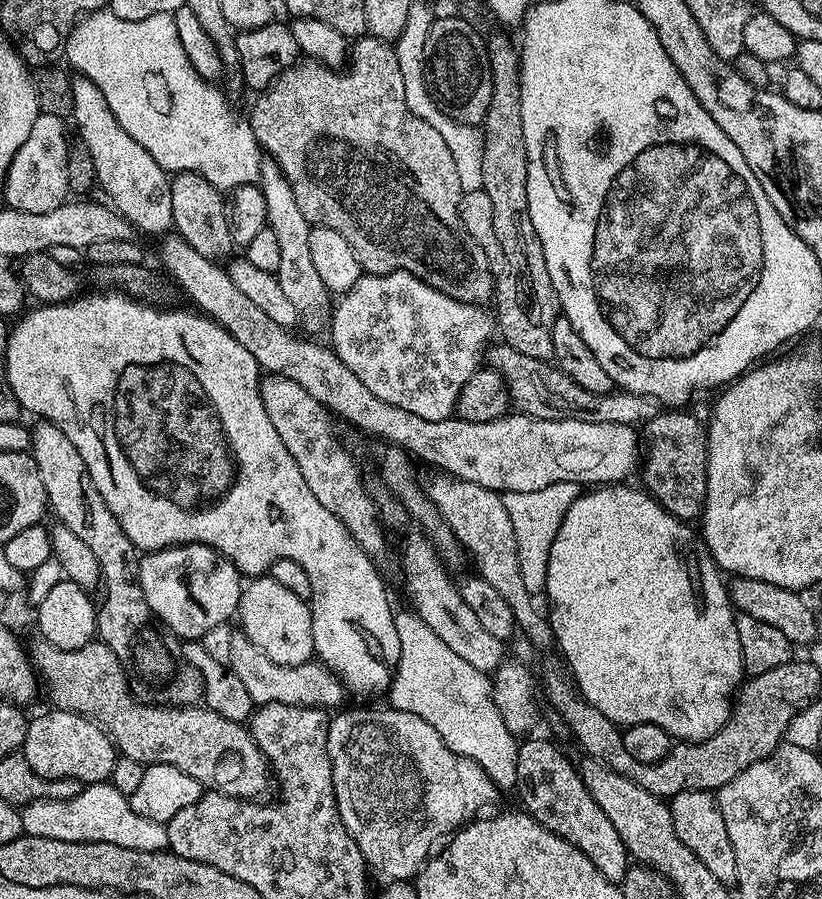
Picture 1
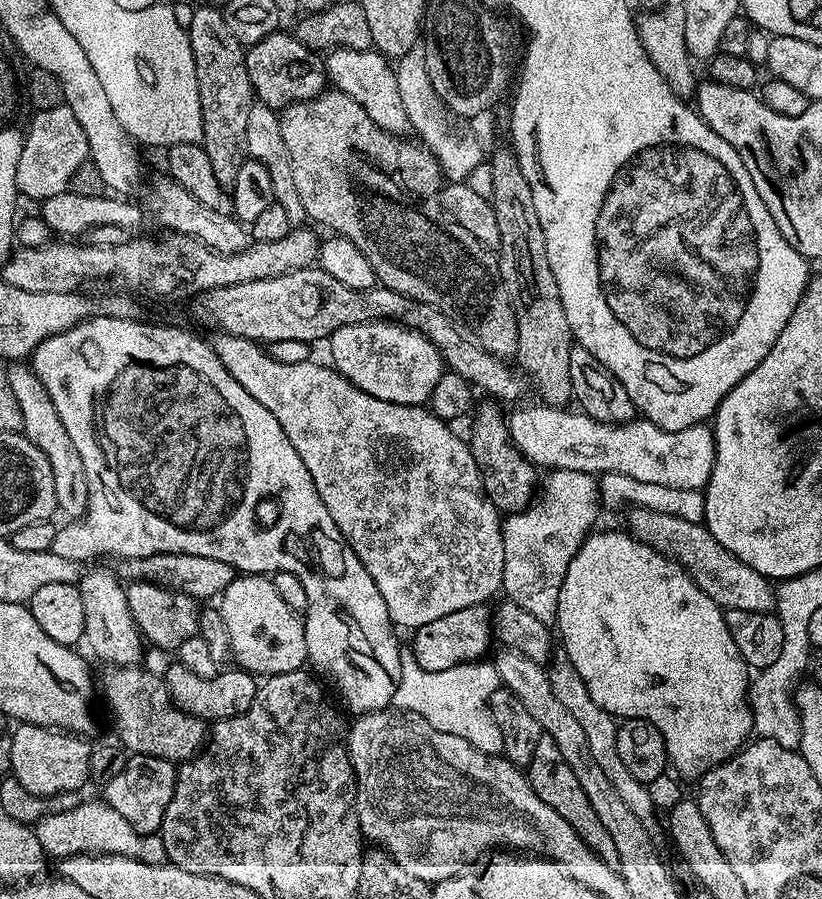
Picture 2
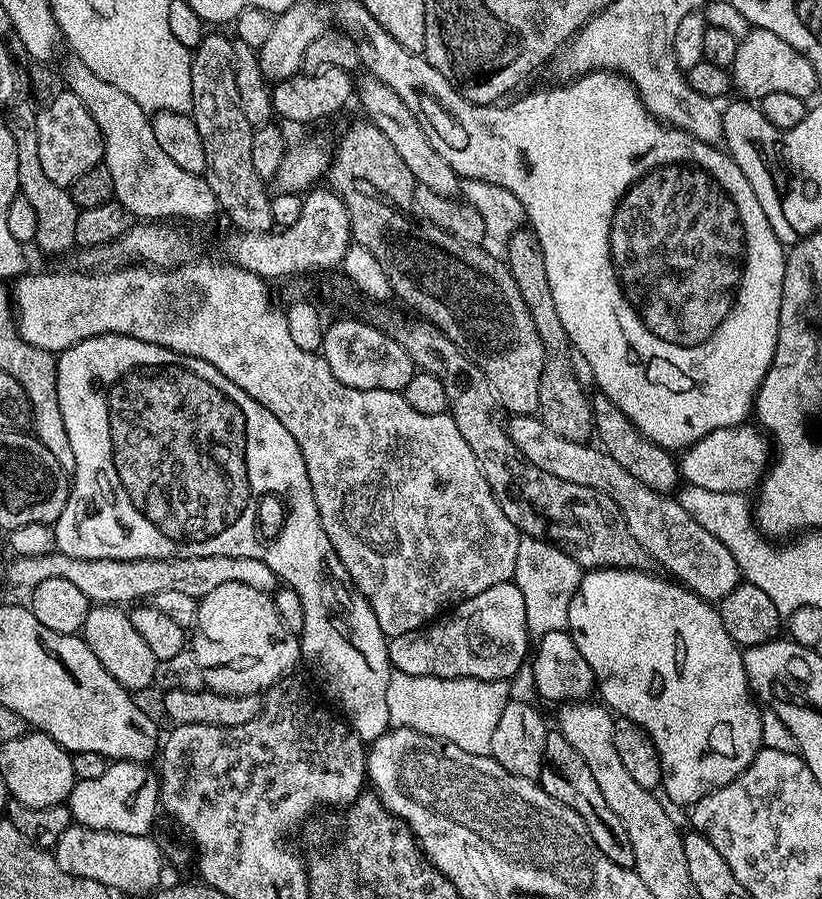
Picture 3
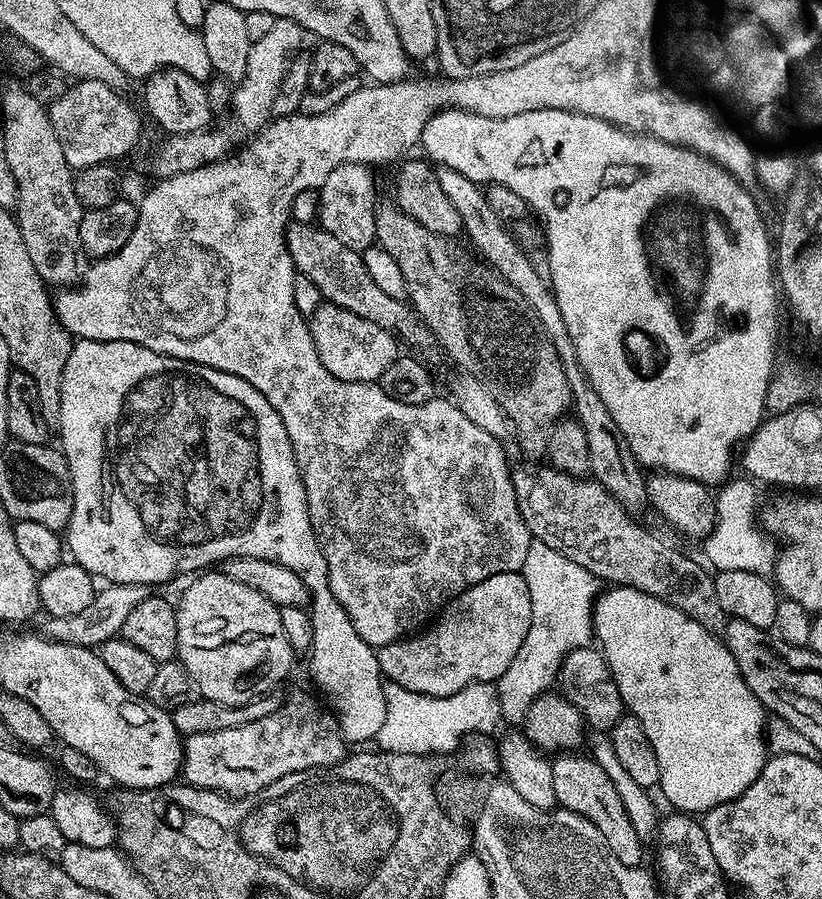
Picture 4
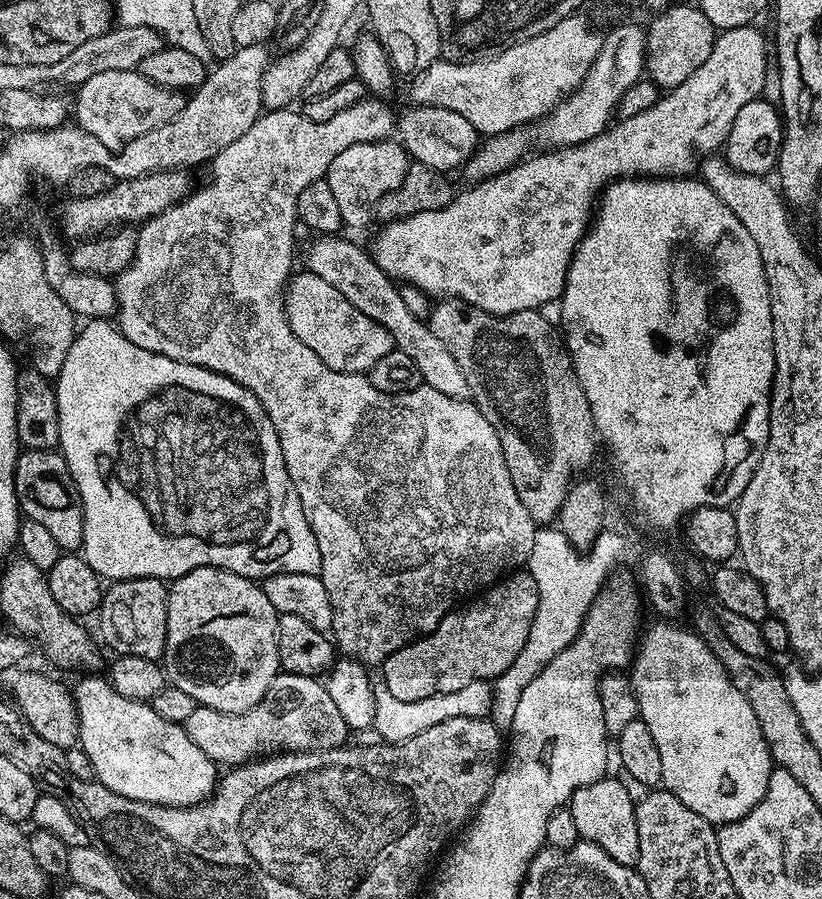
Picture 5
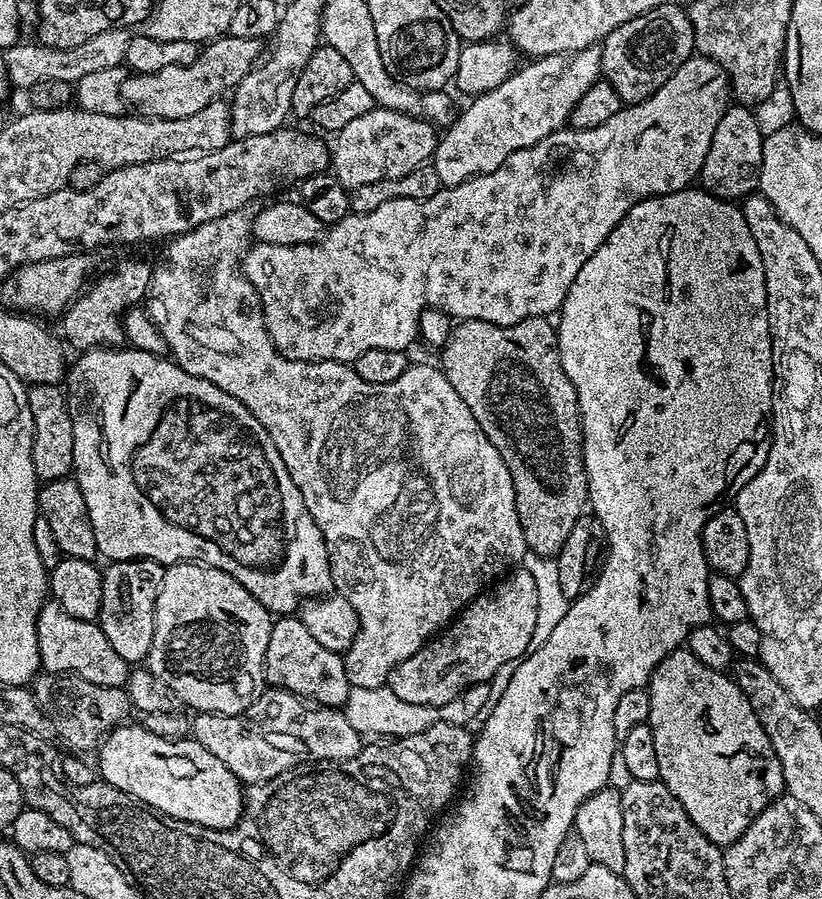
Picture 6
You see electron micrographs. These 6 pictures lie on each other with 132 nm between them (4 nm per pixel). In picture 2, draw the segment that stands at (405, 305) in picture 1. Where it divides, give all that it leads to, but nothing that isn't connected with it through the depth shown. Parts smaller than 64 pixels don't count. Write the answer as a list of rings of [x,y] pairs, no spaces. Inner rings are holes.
[[[390,320],[342,326],[342,330],[330,337],[326,347],[332,351],[335,371],[355,388],[395,404],[427,405],[446,370],[439,350],[422,333]]]

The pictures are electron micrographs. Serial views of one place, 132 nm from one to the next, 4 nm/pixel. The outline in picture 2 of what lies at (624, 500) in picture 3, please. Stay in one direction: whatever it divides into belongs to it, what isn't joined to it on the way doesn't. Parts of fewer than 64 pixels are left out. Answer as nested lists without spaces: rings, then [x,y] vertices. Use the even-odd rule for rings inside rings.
[[[633,507],[628,516],[627,531],[646,546],[676,560],[694,578],[694,582],[721,610],[754,610],[772,612],[776,607],[773,585],[758,570],[750,570],[746,562],[738,562],[726,546],[718,546],[718,538],[703,523],[659,513],[657,510]]]

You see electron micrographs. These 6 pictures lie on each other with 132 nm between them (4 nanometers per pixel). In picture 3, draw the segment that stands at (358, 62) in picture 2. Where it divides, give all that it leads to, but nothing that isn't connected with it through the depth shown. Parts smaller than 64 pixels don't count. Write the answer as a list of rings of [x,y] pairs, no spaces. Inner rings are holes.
[[[367,74],[361,76],[361,80],[359,77],[354,84],[355,99],[357,101],[360,99],[360,104],[368,115],[365,117],[372,125],[382,130],[386,138],[390,138],[390,146],[398,150],[402,162],[406,162],[407,168],[410,169],[410,174],[414,174],[417,185],[434,190],[434,194],[455,197],[459,193],[461,177],[450,166],[450,162],[446,162],[446,158],[442,158],[442,154],[438,154],[438,150],[430,146],[430,138],[426,138],[426,130],[422,130],[422,126],[418,126],[418,118],[410,114],[410,106],[406,106],[406,102],[402,102],[402,98],[398,98],[398,94],[394,94],[394,90],[390,90],[390,86],[386,86],[378,78]]]

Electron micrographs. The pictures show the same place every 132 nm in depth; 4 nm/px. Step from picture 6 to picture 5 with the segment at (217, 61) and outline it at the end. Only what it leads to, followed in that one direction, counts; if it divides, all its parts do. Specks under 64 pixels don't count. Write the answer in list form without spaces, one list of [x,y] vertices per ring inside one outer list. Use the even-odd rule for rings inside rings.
[[[103,70],[102,74],[96,74],[85,84],[79,86],[74,100],[75,123],[86,134],[98,138],[107,148],[116,148],[121,142],[127,142],[134,138],[142,138],[150,130],[158,126],[166,126],[166,122],[175,120],[176,115],[184,108],[185,97],[179,92],[171,92],[169,88],[158,86],[150,82],[140,71]]]

